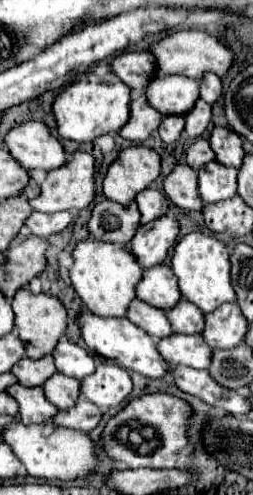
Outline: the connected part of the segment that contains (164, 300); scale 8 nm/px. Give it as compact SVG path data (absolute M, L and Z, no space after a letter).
M164 264L146 268L142 278L140 278L140 282L138 282L136 296L140 300L152 304L154 308L170 310L178 302L178 298L180 298L176 276Z

